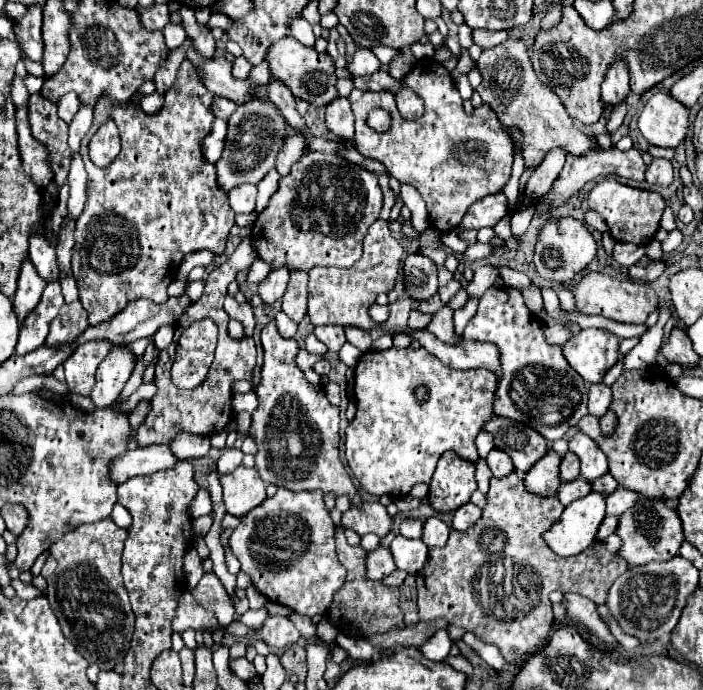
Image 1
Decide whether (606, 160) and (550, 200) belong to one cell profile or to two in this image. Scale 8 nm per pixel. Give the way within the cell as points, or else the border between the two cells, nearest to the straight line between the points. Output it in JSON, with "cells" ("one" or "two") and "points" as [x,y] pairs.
{"cells":"one","points":[[578,177]]}

